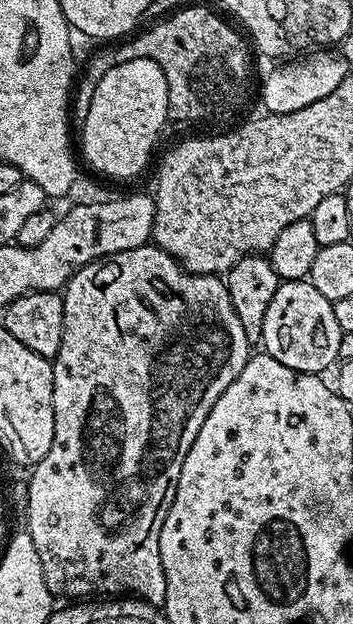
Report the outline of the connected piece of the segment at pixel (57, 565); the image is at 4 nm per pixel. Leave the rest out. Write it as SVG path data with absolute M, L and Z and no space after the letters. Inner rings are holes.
M154 244L133 248L125 252L94 258L67 281L63 295L63 331L61 348L51 362L53 368L53 444L40 462L30 471L31 483L27 486L26 534L37 548L45 584L56 599L91 600L96 596L134 596L150 606L162 607L165 600L165 568L161 564L161 524L173 504L177 480L181 480L181 464L205 424L205 416L217 404L221 392L237 380L253 353L252 343L241 328L241 319L229 300L227 283L213 274L190 274L169 252Z

